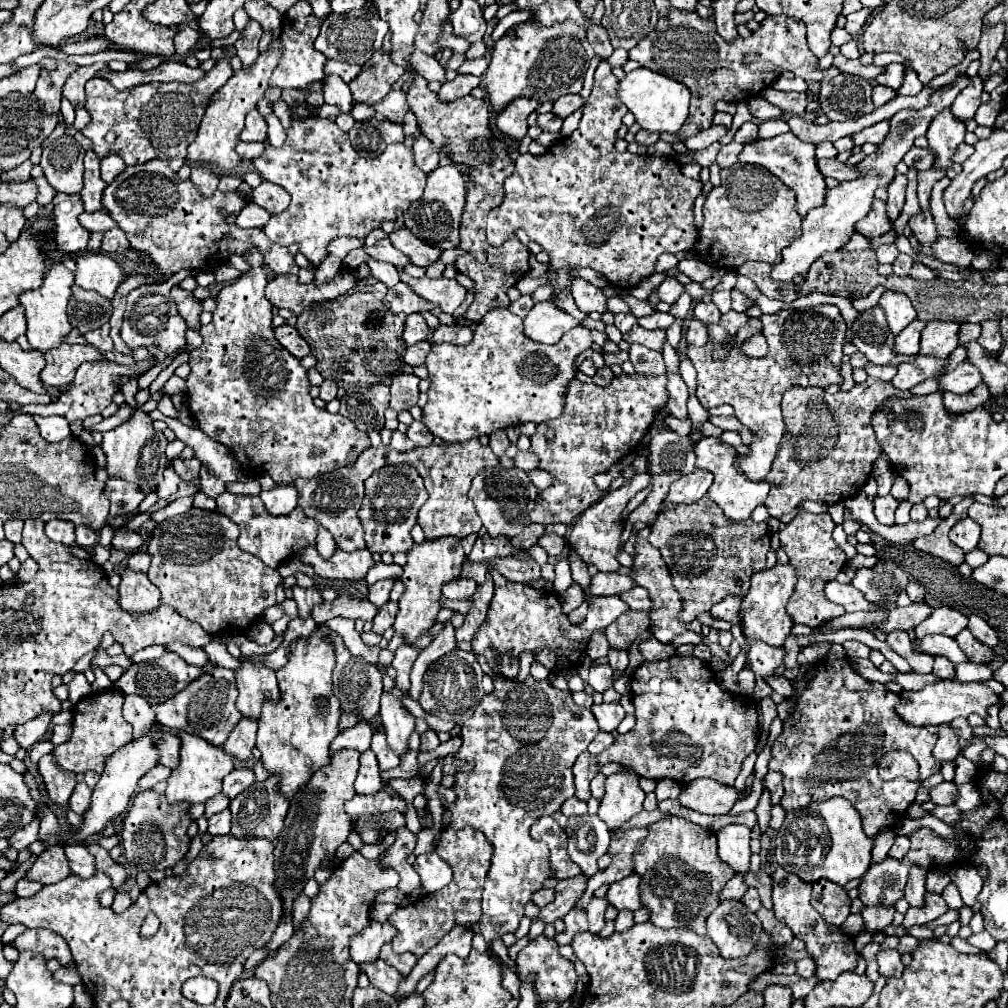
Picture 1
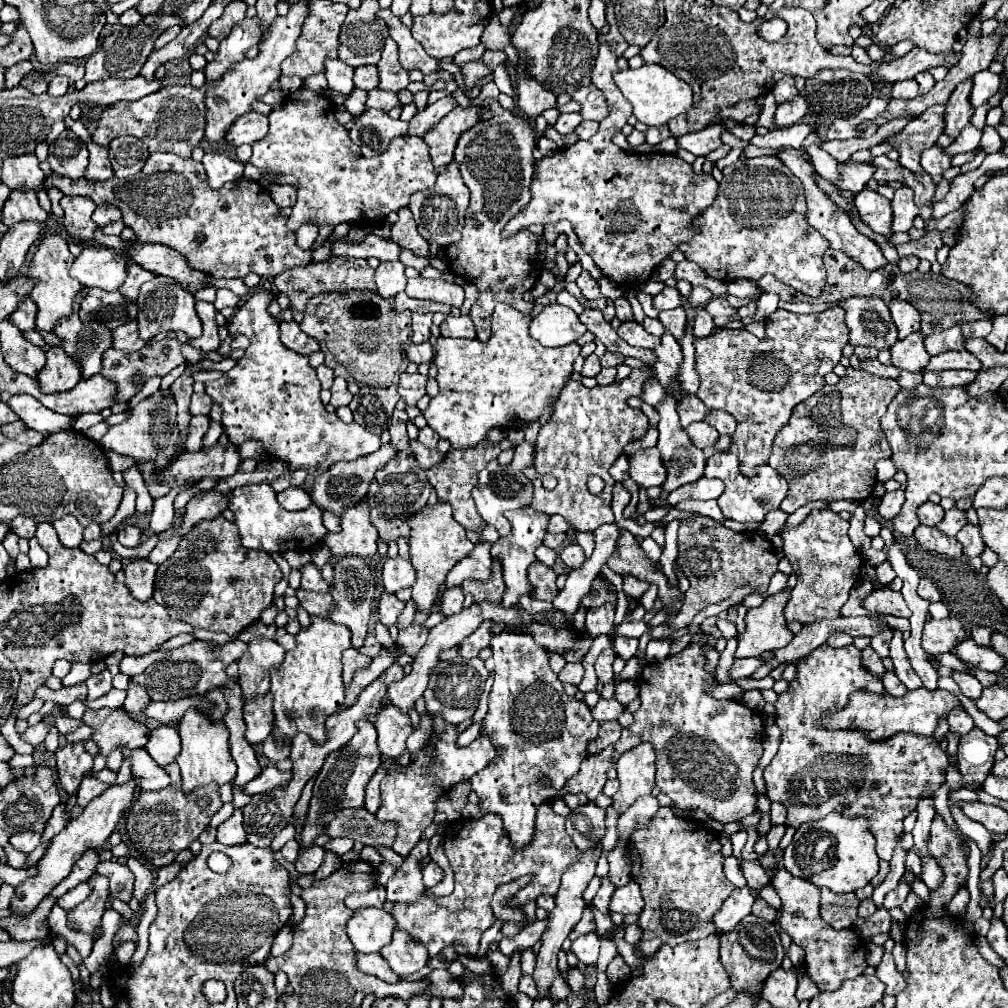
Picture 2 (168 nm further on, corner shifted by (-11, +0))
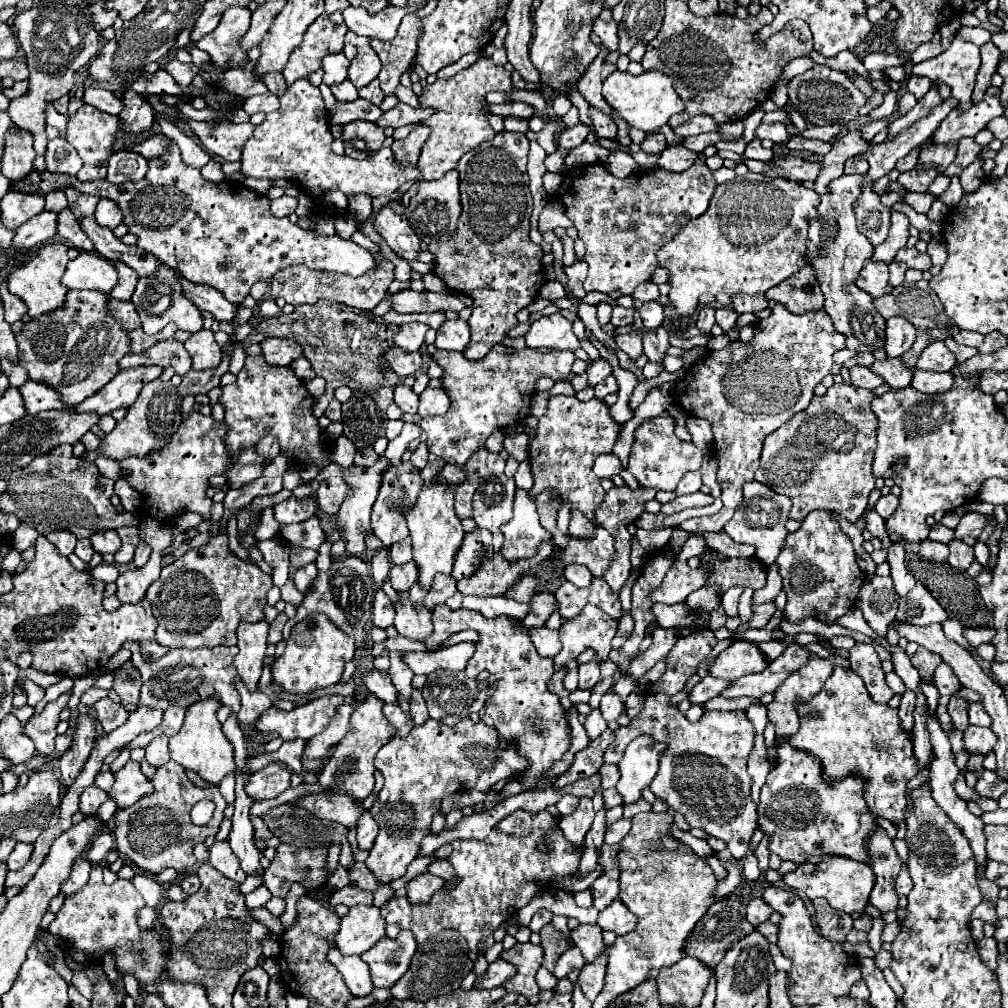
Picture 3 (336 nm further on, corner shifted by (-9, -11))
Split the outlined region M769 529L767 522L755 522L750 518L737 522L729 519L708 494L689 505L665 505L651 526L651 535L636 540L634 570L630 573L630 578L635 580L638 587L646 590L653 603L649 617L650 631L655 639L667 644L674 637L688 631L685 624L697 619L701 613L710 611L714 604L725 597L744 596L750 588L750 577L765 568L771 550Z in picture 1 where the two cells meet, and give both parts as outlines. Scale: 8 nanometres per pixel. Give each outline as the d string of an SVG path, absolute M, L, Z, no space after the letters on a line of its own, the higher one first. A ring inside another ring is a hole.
M708 494L689 505L665 505L661 509L651 526L648 541L661 552L671 573L673 588L683 600L681 622L691 623L725 597L744 596L749 591L750 577L765 568L771 550L769 529L767 522L729 519Z
M638 537L634 544L636 556L634 557L634 570L630 573L630 578L635 580L638 587L642 587L648 593L650 601L653 603L650 617L650 631L655 639L663 644L667 644L678 635L685 633L687 627L681 622L680 616L683 608L683 600L679 596L677 589L673 588L671 573L661 552L654 545L650 545L648 538Z

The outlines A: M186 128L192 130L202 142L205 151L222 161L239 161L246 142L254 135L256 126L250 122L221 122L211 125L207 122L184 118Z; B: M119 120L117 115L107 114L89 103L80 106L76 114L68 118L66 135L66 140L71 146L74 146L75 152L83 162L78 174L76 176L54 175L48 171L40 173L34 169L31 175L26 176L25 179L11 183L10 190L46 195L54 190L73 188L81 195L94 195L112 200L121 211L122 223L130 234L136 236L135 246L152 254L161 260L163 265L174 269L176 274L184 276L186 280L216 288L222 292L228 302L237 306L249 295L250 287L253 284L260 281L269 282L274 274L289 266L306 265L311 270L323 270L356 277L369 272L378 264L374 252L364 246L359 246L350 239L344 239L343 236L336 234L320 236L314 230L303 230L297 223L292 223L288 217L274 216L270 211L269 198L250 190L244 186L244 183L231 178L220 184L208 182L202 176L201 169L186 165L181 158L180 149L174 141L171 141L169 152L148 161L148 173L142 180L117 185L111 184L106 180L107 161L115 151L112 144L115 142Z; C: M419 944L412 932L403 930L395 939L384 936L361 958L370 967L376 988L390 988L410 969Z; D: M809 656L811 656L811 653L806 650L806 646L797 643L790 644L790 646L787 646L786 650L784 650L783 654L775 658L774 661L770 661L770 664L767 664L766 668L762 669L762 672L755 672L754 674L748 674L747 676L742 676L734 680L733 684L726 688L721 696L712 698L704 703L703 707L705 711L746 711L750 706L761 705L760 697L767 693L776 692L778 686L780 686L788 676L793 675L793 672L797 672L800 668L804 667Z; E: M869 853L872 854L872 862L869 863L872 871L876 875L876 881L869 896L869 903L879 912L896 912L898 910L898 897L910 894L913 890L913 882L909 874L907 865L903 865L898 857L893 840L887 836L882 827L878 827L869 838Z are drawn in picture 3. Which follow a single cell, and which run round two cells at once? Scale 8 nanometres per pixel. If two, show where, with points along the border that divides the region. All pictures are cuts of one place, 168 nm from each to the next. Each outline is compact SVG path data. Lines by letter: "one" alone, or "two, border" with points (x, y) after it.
A: one
B: two, border (75, 177), (82, 181), (105, 179)
C: one
D: two, border (721, 696), (748, 695), (759, 699)
E: two, border (903, 865), (894, 878), (895, 891), (899, 895)

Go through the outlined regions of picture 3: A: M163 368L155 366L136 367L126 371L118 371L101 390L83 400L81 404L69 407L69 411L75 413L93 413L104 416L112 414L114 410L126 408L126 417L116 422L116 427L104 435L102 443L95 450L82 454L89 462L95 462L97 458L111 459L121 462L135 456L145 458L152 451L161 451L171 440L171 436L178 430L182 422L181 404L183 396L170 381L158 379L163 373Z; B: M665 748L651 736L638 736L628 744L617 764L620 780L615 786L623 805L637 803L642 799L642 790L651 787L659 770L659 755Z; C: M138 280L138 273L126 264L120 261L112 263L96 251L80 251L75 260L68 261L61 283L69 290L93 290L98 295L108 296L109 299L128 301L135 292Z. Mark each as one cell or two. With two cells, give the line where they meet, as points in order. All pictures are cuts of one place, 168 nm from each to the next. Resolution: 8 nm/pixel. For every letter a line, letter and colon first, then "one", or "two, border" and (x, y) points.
A: two, border (157, 379), (152, 379), (139, 392), (128, 410)
B: one
C: two, border (113, 262), (118, 279), (108, 295)

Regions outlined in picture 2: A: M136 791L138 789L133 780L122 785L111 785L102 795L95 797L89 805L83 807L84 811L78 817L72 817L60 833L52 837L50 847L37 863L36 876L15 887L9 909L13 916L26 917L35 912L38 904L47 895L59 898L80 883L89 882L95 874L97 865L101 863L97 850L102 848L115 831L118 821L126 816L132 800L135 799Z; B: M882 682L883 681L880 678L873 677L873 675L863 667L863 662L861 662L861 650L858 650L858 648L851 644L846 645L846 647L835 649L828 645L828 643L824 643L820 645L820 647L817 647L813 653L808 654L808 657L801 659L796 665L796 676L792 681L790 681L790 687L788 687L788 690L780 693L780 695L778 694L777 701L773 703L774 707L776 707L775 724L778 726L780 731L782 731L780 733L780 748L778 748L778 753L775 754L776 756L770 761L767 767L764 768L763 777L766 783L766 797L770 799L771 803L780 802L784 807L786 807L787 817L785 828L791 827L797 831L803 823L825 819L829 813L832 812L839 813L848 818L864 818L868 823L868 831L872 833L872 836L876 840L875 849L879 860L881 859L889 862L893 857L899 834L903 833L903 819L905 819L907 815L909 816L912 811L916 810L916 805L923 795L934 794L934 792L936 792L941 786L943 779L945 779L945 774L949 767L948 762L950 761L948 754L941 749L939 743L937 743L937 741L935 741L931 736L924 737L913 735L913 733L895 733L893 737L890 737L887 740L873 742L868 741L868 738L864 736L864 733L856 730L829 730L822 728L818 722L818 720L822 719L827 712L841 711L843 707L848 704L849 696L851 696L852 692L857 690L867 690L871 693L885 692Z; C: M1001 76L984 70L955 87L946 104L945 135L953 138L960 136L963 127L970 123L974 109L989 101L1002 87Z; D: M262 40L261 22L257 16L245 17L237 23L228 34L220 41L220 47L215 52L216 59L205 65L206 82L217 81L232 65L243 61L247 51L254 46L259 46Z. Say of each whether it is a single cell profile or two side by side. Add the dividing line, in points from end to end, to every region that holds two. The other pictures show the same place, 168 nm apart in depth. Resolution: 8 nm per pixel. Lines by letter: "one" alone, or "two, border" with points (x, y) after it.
A: two, border (96, 850), (88, 848), (75, 861), (67, 875), (49, 894)
B: one
C: two, border (971, 78), (972, 85), (968, 99), (974, 108)
D: one

